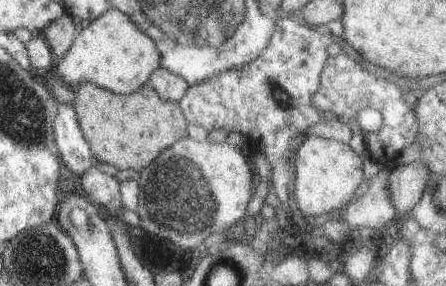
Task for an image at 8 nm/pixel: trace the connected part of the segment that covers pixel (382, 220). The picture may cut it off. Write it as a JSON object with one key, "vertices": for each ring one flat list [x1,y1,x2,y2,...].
{"vertices":[[382,167,371,179,369,189,355,202,348,203,342,212,342,221,351,228,385,228,399,217,388,193,390,167]]}

